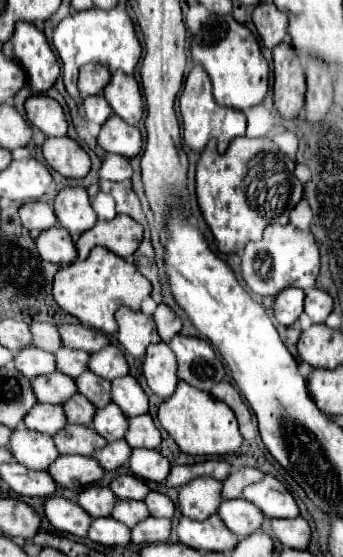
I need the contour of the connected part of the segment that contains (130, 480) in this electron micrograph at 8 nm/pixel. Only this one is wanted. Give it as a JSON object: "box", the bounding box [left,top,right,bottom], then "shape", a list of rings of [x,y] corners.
{"box":[110,476,150,500],"shape":[[[118,476],[112,484],[110,484],[112,492],[118,496],[118,498],[128,498],[128,500],[144,500],[150,492],[148,484],[136,476]]]}

